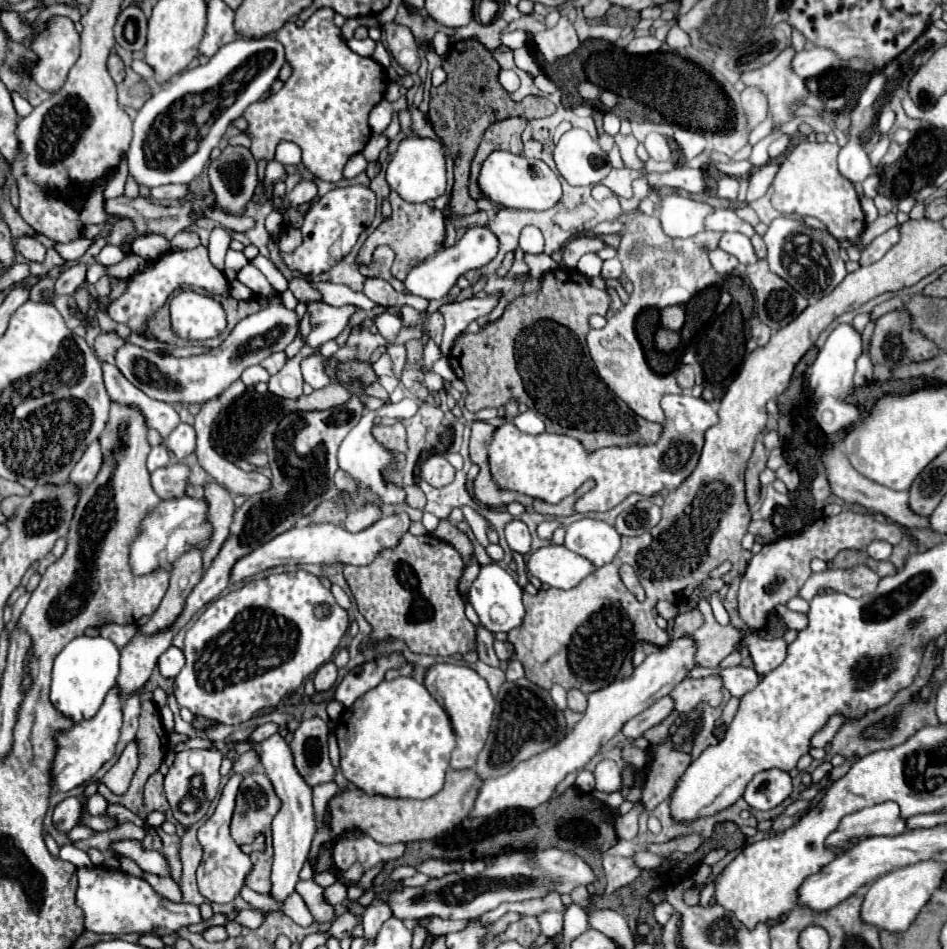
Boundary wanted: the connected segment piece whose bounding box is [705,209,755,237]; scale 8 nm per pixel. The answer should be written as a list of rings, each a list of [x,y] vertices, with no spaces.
[[[717,209],[713,215],[709,215],[709,219],[705,221],[705,227],[709,231],[719,231],[719,233],[723,233],[723,231],[739,231],[739,233],[743,233],[747,237],[755,235],[755,229],[747,221],[739,219],[733,209]]]

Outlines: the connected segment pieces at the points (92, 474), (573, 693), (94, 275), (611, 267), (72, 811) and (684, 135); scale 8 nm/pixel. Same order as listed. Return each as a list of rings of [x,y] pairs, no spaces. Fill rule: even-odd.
[[[97,439],[85,449],[83,457],[73,467],[73,471],[69,475],[69,481],[81,491],[97,477],[101,465],[103,465],[103,455],[101,455],[101,447],[99,447],[99,439]]]
[[[571,689],[567,693],[567,705],[571,711],[577,711],[577,713],[583,713],[585,707],[587,707],[587,695],[577,691],[577,689]]]
[[[95,261],[95,263],[89,265],[89,269],[87,269],[87,281],[89,283],[95,283],[103,275],[107,275],[107,267],[105,265],[101,265],[99,261]]]
[[[615,257],[615,259],[607,259],[607,261],[603,263],[603,269],[601,269],[601,275],[603,275],[605,279],[609,279],[609,277],[613,277],[613,279],[619,279],[619,277],[623,275],[619,259],[617,259],[617,257]]]
[[[67,797],[65,801],[61,801],[57,807],[55,807],[55,813],[53,813],[53,823],[59,831],[67,833],[71,831],[83,817],[83,803],[79,797]]]
[[[677,129],[675,131],[675,141],[683,151],[685,161],[697,157],[701,151],[705,151],[705,137],[699,131],[689,131],[689,129]]]

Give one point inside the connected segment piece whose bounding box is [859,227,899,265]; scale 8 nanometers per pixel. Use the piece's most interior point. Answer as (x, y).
(878, 247)

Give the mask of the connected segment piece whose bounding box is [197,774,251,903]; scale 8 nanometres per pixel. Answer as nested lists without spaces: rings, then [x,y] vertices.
[[[235,774],[230,777],[223,787],[223,791],[221,791],[221,799],[219,799],[219,805],[217,805],[215,813],[197,831],[199,843],[203,847],[203,859],[201,859],[199,867],[197,867],[197,885],[199,885],[199,893],[211,903],[231,903],[239,895],[239,891],[243,887],[243,881],[245,881],[245,875],[251,871],[249,855],[245,855],[235,845],[235,841],[229,835],[229,827],[227,827],[231,823],[235,799],[242,780],[241,774]]]

